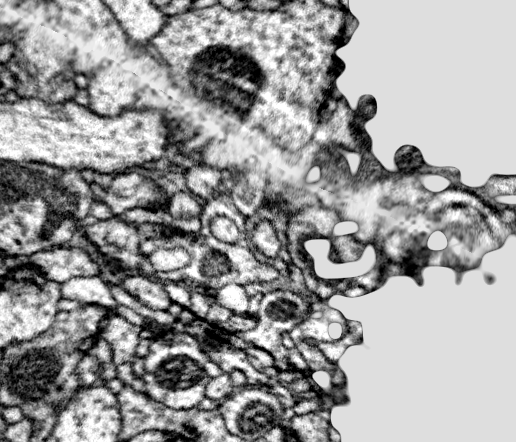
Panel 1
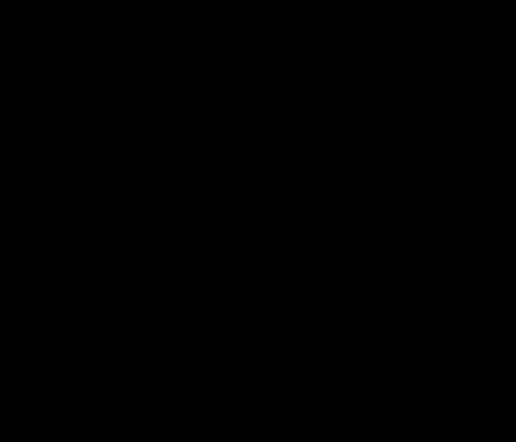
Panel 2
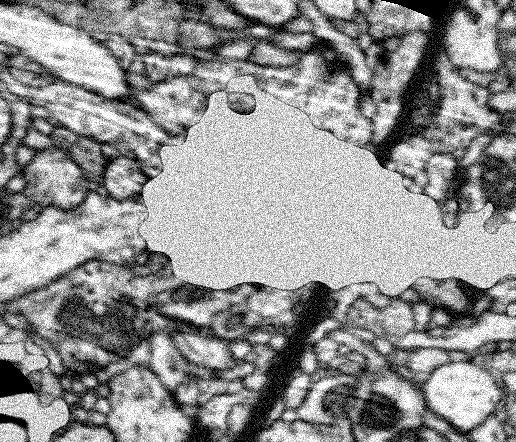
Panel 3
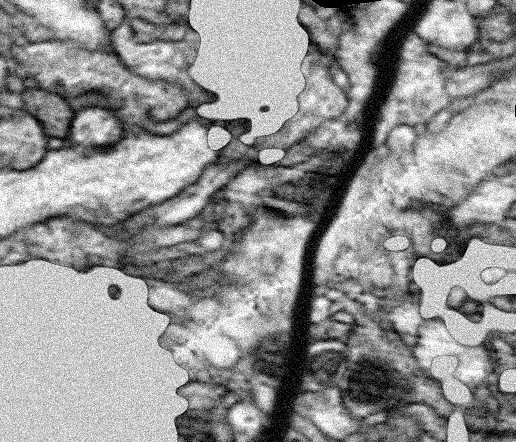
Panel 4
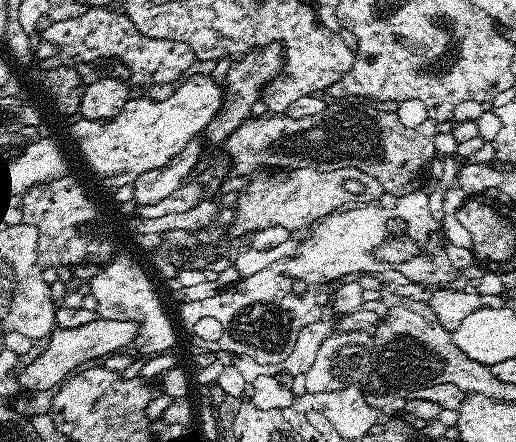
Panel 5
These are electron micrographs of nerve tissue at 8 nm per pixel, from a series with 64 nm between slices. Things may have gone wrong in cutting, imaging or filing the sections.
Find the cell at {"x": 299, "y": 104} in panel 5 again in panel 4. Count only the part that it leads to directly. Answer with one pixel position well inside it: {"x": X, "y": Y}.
{"x": 290, "y": 159}

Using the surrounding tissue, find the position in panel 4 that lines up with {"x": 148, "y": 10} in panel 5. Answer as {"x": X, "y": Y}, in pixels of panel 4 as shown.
{"x": 135, "y": 46}

